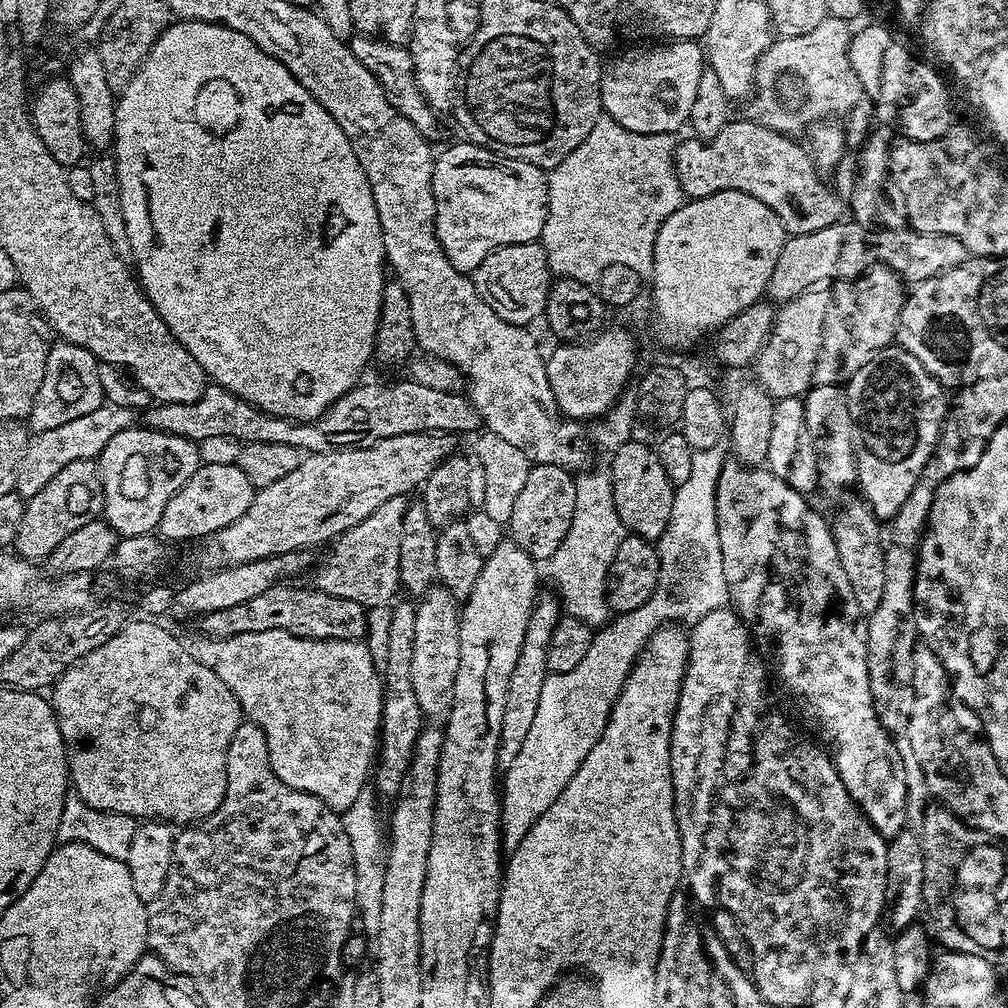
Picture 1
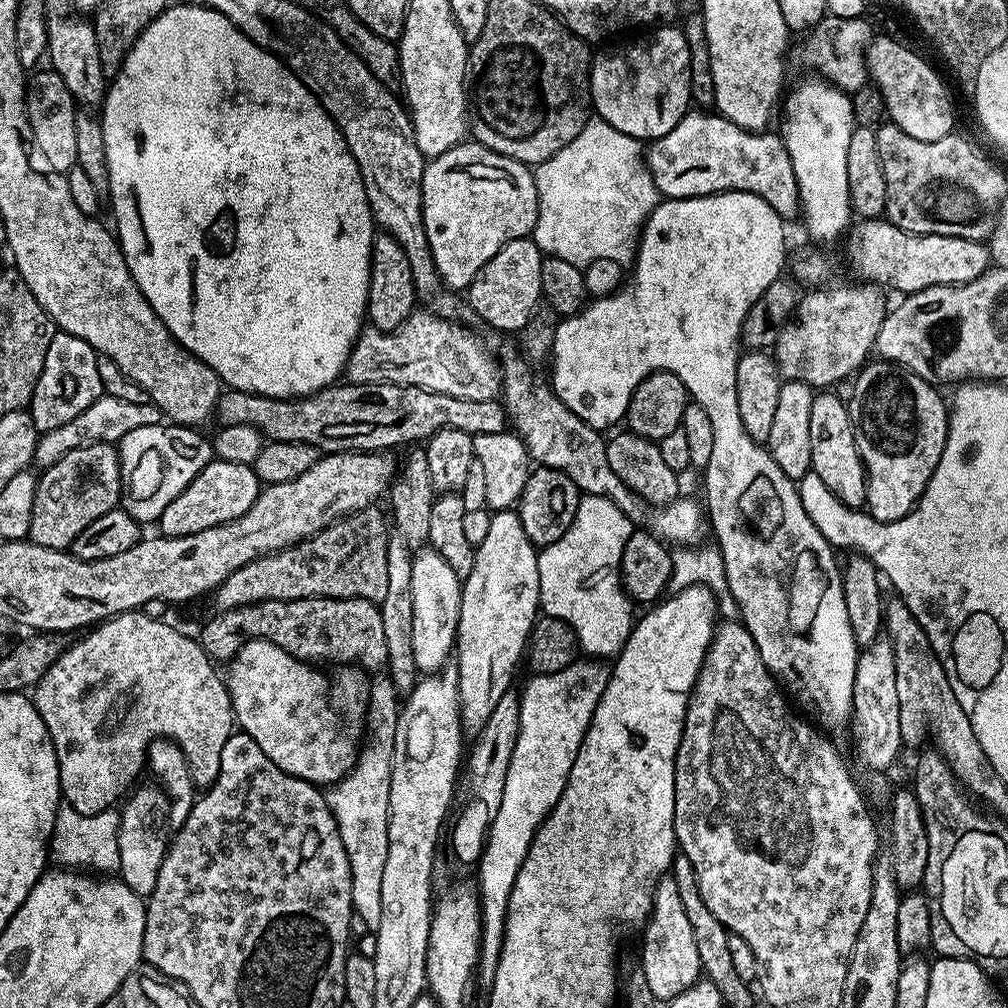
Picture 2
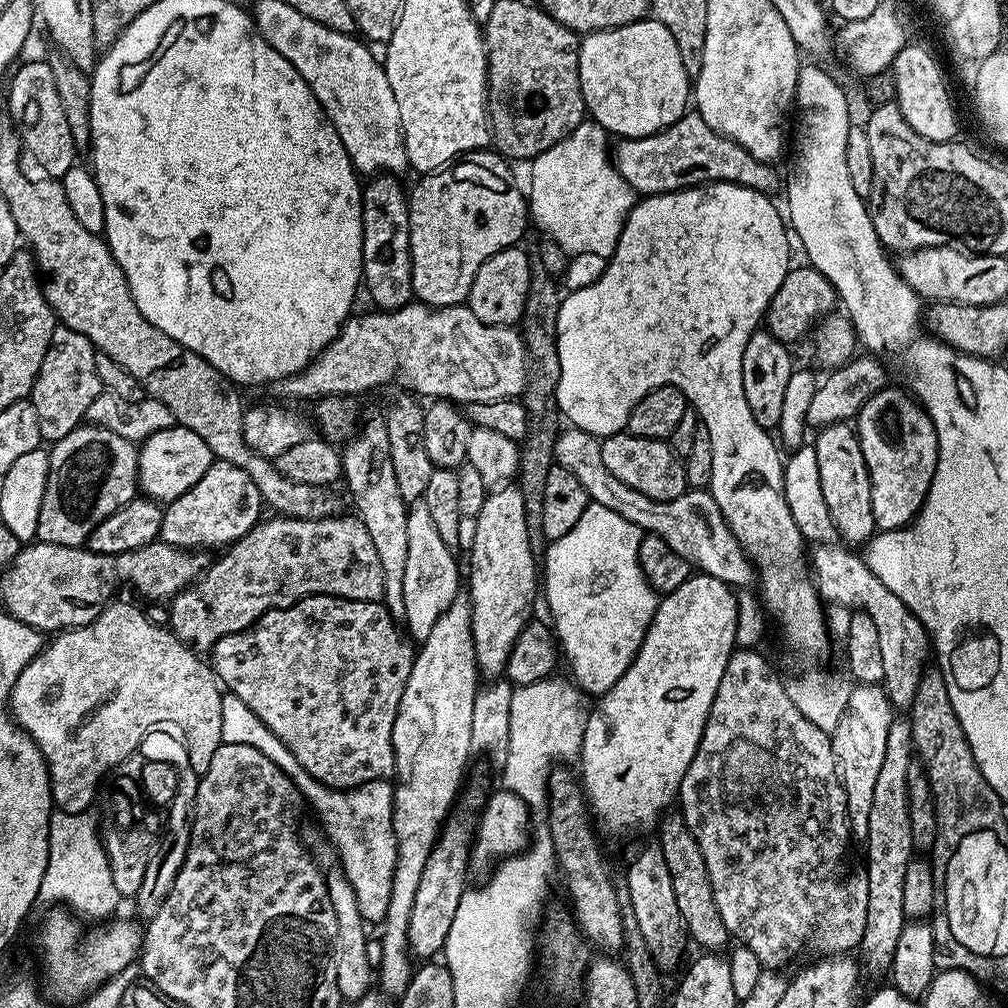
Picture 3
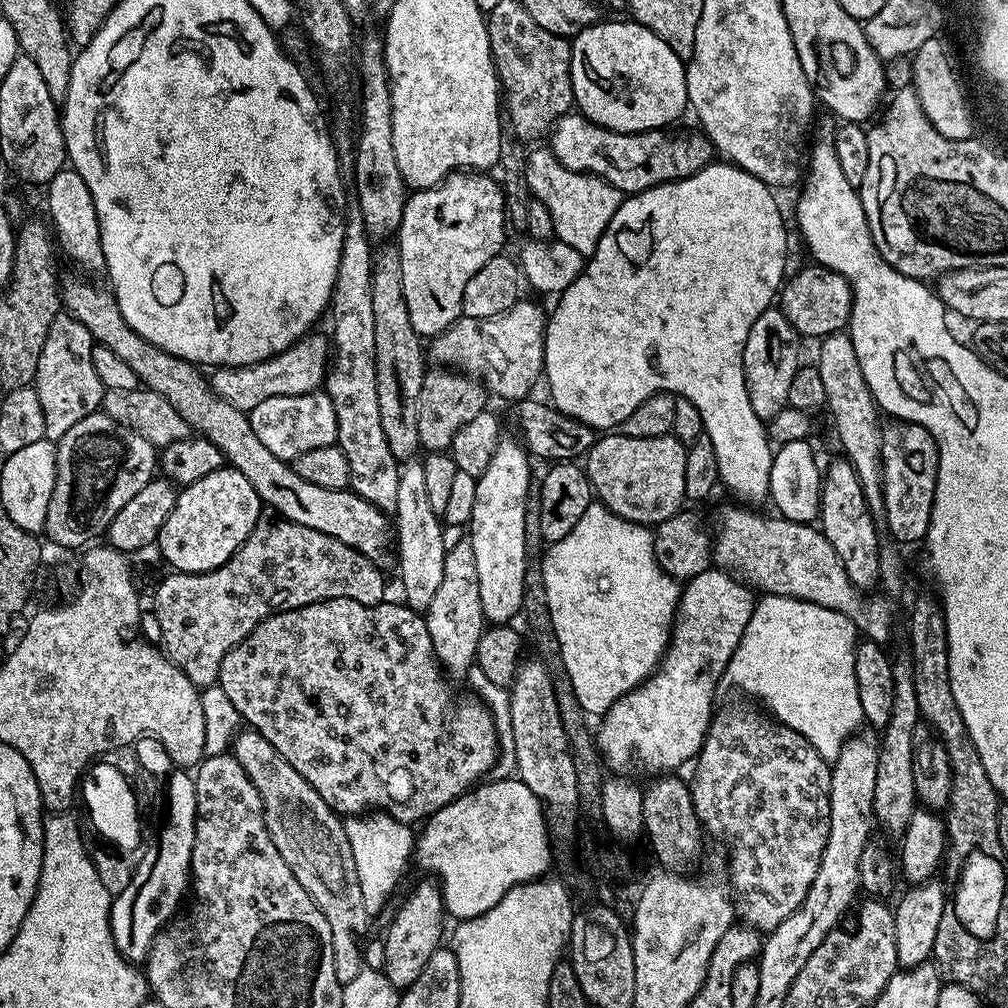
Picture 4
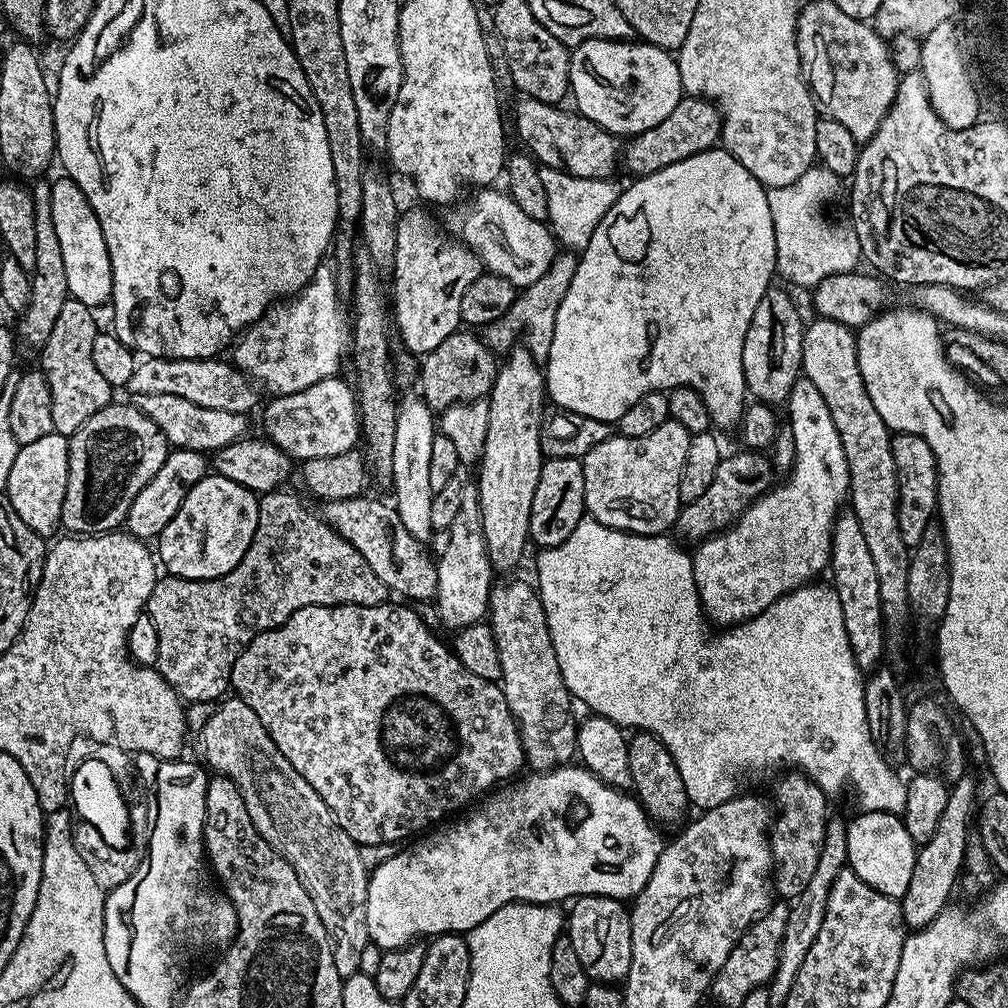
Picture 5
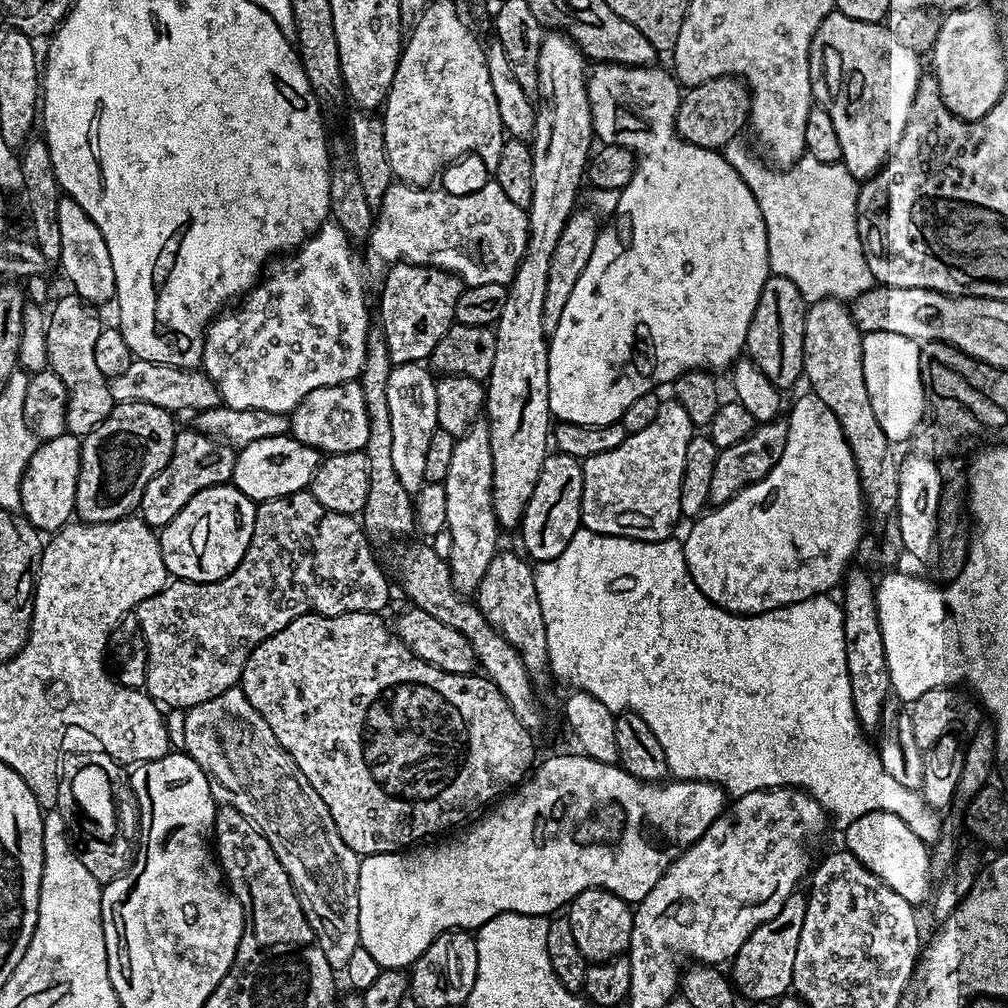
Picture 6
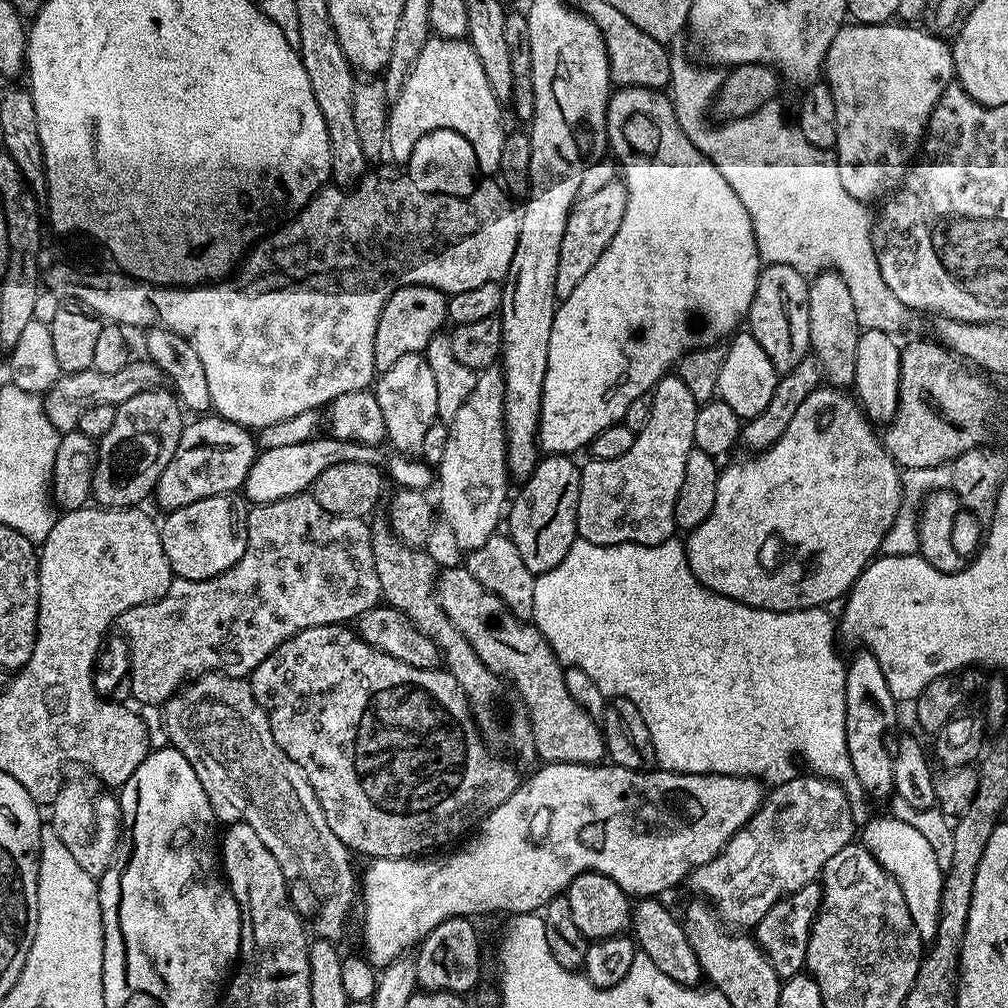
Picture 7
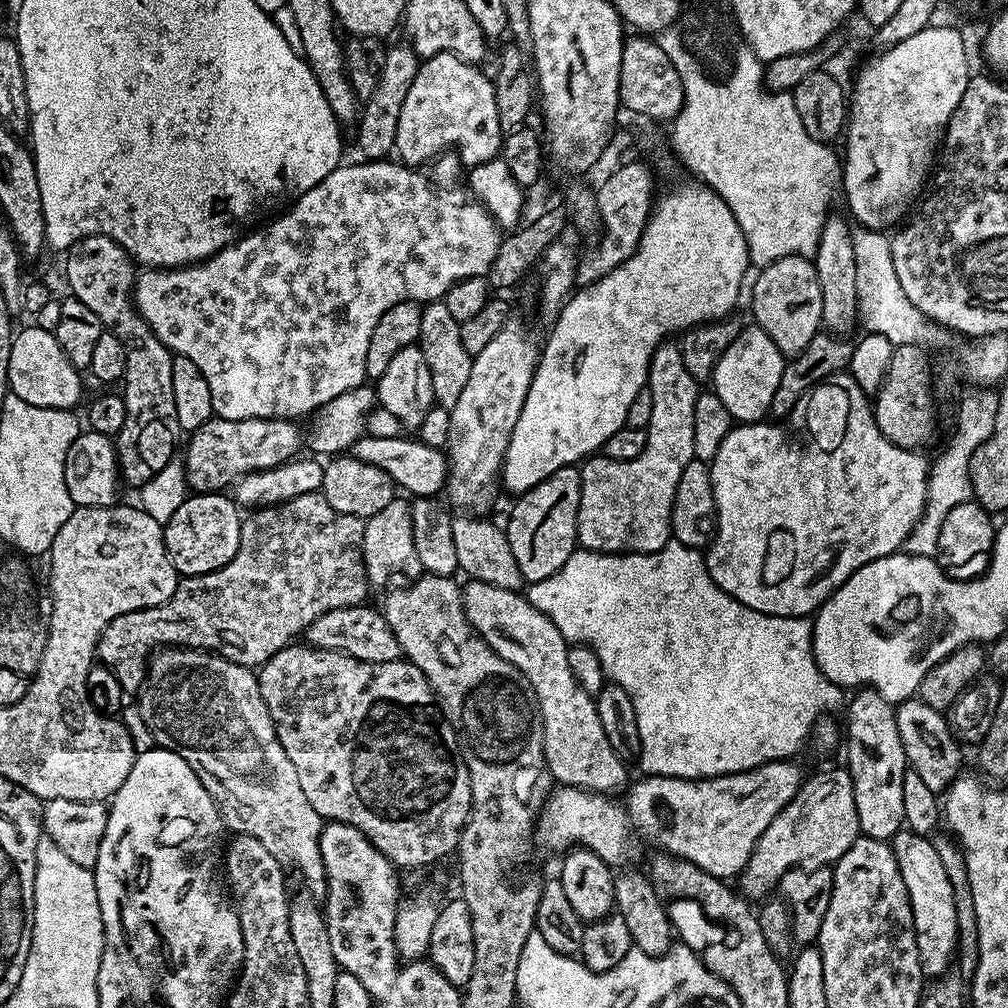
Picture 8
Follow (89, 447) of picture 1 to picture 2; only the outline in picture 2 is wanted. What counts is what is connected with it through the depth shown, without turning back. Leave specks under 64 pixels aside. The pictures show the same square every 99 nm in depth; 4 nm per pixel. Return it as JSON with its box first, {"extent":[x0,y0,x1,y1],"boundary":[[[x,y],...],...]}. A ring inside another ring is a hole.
{"extent":[34,395,162,470],"boundary":[[[103,395],[90,406],[86,406],[86,410],[82,410],[82,414],[78,414],[78,418],[70,418],[70,422],[66,422],[66,426],[58,426],[58,430],[50,430],[43,433],[36,442],[36,459],[34,461],[37,469],[43,470],[54,466],[54,462],[58,462],[58,458],[62,458],[62,454],[70,454],[70,450],[81,448],[87,444],[116,444],[125,436],[130,434],[130,430],[138,430],[138,426],[150,426],[151,424],[159,424],[162,420],[162,413],[155,404],[149,402],[125,402],[122,398],[114,398],[110,395]]]}

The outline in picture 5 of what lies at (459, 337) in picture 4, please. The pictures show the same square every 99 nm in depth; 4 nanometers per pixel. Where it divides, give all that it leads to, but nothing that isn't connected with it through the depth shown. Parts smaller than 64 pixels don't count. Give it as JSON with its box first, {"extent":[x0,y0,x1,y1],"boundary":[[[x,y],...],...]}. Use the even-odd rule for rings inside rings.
{"extent":[482,251,577,361],"boundary":[[[557,251],[550,270],[546,270],[546,274],[542,278],[538,278],[538,282],[534,282],[517,295],[507,314],[501,320],[483,325],[482,339],[493,353],[507,353],[517,343],[516,335],[523,328],[528,328],[526,347],[530,349],[532,357],[536,361],[547,361],[550,354],[550,342],[554,342],[554,322],[558,322],[558,306],[562,306],[562,298],[566,298],[566,290],[570,290],[570,278],[574,278],[577,259],[575,251]]]}

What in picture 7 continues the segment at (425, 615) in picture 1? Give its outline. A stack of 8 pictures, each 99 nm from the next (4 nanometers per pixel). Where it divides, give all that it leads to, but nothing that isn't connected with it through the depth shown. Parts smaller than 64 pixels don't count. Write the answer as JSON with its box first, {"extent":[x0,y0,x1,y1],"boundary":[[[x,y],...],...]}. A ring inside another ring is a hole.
{"extent":[374,354,438,454],"boundary":[[[420,354],[398,358],[390,370],[379,373],[374,384],[374,395],[378,407],[382,409],[382,418],[386,418],[387,443],[392,443],[397,453],[419,454],[422,441],[426,439],[426,430],[430,430],[430,426],[438,420],[438,393],[428,361]]]}

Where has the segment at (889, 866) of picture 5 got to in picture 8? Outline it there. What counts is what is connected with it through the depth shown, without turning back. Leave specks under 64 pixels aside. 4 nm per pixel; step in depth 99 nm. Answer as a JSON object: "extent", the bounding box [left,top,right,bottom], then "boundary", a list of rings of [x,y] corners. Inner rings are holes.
{"extent":[890,830,959,978],"boundary":[[[901,830],[892,837],[890,843],[894,858],[898,862],[898,870],[902,870],[902,882],[906,882],[906,890],[910,894],[919,966],[926,978],[940,977],[951,967],[957,951],[959,921],[954,904],[954,891],[929,837]]]}

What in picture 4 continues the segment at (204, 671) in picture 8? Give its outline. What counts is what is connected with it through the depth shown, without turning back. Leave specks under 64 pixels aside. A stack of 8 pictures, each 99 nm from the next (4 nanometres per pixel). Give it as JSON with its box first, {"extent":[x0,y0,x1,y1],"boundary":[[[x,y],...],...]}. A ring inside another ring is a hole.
{"extent":[231,730,370,986],"boundary":[[[244,730],[232,740],[231,755],[246,770],[246,774],[258,790],[264,806],[264,825],[278,846],[278,854],[286,858],[286,866],[294,870],[294,878],[310,894],[312,901],[322,910],[326,922],[330,922],[330,934],[334,942],[334,974],[341,986],[354,982],[364,969],[364,946],[369,935],[370,917],[362,899],[362,887],[354,866],[350,841],[344,829],[344,820],[326,801],[258,734]]]}

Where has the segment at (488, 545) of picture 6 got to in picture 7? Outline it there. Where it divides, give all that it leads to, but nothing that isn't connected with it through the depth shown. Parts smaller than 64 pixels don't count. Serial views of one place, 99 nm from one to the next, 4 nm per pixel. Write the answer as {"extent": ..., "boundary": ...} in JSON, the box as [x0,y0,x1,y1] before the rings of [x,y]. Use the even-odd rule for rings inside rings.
{"extent":[438,366,510,553],"boundary":[[[493,366],[483,369],[477,375],[474,382],[474,391],[470,398],[462,402],[458,414],[448,424],[448,437],[446,438],[446,450],[442,462],[438,466],[438,488],[440,484],[440,504],[438,500],[438,512],[443,523],[448,524],[454,530],[458,538],[458,546],[465,553],[473,552],[478,546],[486,543],[486,538],[497,535],[502,517],[506,512],[506,505],[510,500],[508,492],[508,443],[504,433],[504,374],[499,367]]]}

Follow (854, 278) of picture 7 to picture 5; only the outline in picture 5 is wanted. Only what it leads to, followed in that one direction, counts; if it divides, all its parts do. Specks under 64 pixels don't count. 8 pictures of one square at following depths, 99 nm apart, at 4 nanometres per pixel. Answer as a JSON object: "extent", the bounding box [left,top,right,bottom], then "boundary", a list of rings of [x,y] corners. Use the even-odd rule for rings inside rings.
{"extent":[768,166,862,290],"boundary":[[[813,166],[790,186],[768,189],[770,218],[774,218],[776,276],[800,288],[811,290],[832,274],[855,272],[861,267],[862,253],[856,231],[847,223],[836,225],[828,217],[824,204],[840,192],[841,177],[822,166]]]}

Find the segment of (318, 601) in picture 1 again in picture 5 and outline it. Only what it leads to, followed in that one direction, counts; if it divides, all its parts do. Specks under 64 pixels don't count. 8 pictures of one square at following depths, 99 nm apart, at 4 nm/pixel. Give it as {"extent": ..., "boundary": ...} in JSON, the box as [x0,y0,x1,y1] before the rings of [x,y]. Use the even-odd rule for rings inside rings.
{"extent":[231,602,526,846],"boundary":[[[385,602],[374,606],[362,606],[361,604],[306,606],[295,612],[280,627],[259,632],[244,647],[242,654],[236,656],[232,667],[231,691],[239,699],[244,700],[246,706],[250,706],[250,710],[254,710],[254,714],[258,714],[262,726],[266,726],[274,746],[278,746],[278,750],[288,759],[290,766],[294,766],[294,770],[298,770],[298,774],[302,774],[302,778],[306,778],[306,782],[310,782],[310,786],[314,786],[314,790],[322,798],[322,802],[326,802],[326,806],[334,814],[338,826],[342,826],[346,830],[346,834],[350,834],[350,838],[358,846],[399,845],[401,842],[423,833],[429,826],[459,813],[465,806],[471,805],[477,798],[483,797],[489,790],[495,789],[499,785],[496,784],[499,780],[509,779],[508,781],[511,781],[517,775],[515,772],[520,767],[523,769],[526,764],[524,747],[520,741],[520,731],[516,728],[516,719],[512,716],[510,706],[506,706],[503,687],[497,681],[478,678],[478,674],[470,674],[470,670],[466,670],[466,666],[462,666],[462,662],[456,657],[456,653],[452,651],[451,647],[445,641],[443,644],[428,629],[427,622],[412,609],[415,607],[404,602],[392,603]]]}

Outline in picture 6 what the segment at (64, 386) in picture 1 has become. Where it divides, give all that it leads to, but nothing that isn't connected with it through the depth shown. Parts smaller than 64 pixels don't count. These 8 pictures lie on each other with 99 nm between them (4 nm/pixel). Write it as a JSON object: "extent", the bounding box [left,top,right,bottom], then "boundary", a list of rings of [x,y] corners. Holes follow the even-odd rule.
{"extent":[46,293,114,437],"boundary":[[[67,293],[50,310],[46,334],[48,368],[62,382],[68,391],[66,426],[72,436],[83,437],[98,426],[110,414],[114,401],[108,389],[110,381],[98,370],[94,359],[94,346],[104,327],[98,316],[99,309],[75,293]]]}

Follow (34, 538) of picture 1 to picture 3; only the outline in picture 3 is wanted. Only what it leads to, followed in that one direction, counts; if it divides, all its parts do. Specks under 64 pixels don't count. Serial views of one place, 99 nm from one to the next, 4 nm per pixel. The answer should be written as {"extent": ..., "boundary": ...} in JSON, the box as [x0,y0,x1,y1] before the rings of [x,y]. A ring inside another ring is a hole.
{"extent":[36,422,139,547],"boundary":[[[87,422],[70,430],[66,438],[55,441],[48,453],[48,481],[46,494],[42,494],[42,510],[38,510],[36,540],[42,544],[81,547],[98,522],[137,499],[139,457],[133,441]]]}

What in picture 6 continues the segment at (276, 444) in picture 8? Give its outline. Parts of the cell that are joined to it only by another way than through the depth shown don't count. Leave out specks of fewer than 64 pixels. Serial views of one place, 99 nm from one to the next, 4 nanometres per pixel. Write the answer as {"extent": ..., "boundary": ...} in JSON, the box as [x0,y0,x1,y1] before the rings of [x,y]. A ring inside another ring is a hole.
{"extent":[138,430,237,528],"boundary":[[[195,430],[177,431],[174,450],[170,462],[150,478],[146,490],[142,490],[142,498],[138,515],[152,528],[165,528],[176,517],[178,510],[198,494],[198,490],[206,490],[210,486],[227,484],[231,481],[237,449],[214,436],[207,436]]]}

